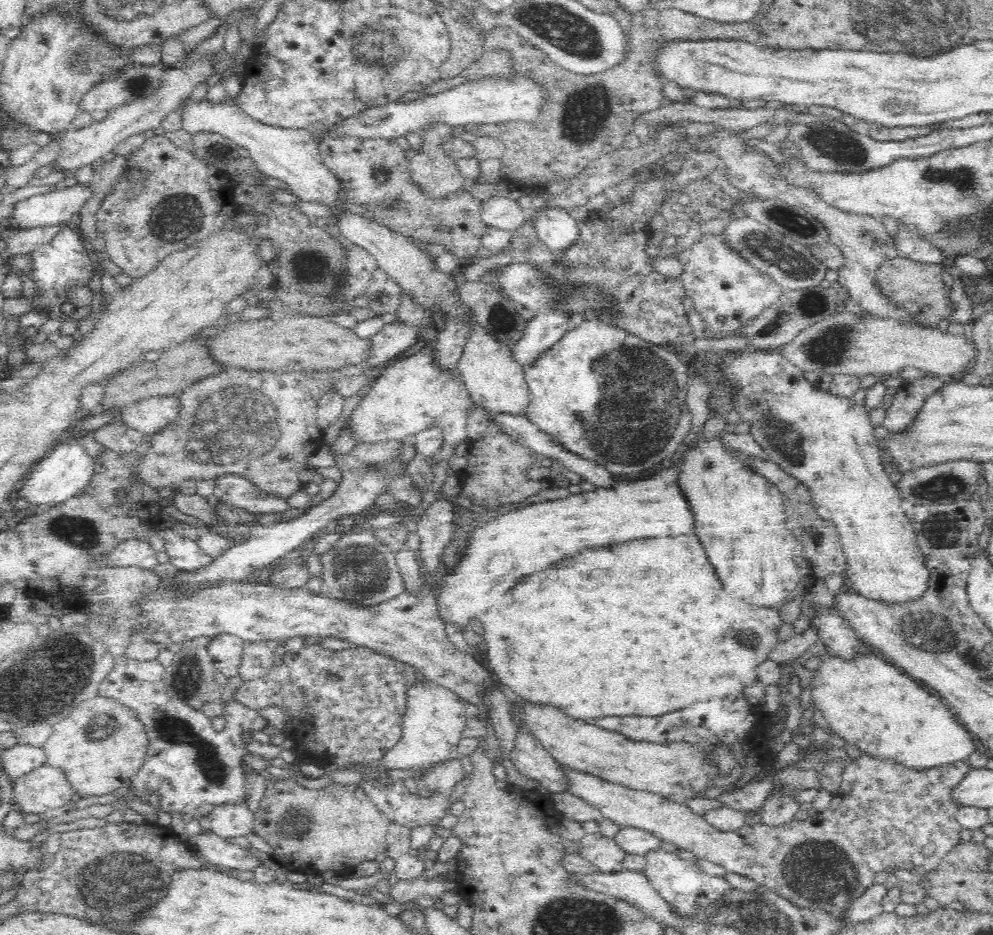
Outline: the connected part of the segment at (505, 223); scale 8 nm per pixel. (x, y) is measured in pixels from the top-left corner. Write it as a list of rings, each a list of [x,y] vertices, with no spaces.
[[[496,195],[483,201],[481,218],[487,227],[512,231],[527,222],[528,211],[515,200]]]

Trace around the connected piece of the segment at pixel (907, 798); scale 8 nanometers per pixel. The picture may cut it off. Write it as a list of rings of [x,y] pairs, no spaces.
[[[862,755],[858,764],[872,760],[878,762],[878,790],[848,790],[850,784],[844,784],[842,776],[841,786],[833,794],[828,809],[813,811],[804,820],[795,819],[782,826],[764,826],[760,822],[746,824],[735,831],[719,831],[706,822],[703,816],[690,811],[687,805],[672,802],[660,794],[626,788],[596,775],[572,769],[564,763],[557,762],[557,768],[565,776],[566,792],[585,800],[620,827],[641,828],[651,832],[664,842],[693,852],[702,860],[705,858],[708,862],[723,866],[727,873],[748,877],[758,886],[776,891],[795,906],[841,916],[875,884],[874,874],[888,866],[909,870],[917,878],[934,870],[948,856],[948,852],[960,843],[960,831],[963,829],[955,817],[958,808],[951,801],[951,792],[972,769],[970,761],[920,771],[905,768],[891,760]]]

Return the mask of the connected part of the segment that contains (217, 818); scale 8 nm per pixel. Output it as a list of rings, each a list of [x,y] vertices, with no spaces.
[[[247,801],[213,805],[210,818],[210,830],[226,840],[253,833],[255,811],[248,807]]]

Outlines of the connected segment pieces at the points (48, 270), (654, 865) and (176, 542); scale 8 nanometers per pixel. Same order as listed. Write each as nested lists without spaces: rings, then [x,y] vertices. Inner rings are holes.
[[[62,225],[62,228],[52,242],[44,244],[33,250],[32,255],[32,274],[30,275],[30,281],[40,290],[41,295],[34,297],[32,302],[32,308],[42,308],[44,304],[49,303],[55,299],[55,294],[59,290],[64,290],[70,285],[76,283],[88,282],[91,277],[92,269],[97,267],[93,266],[92,258],[86,253],[86,248],[82,243],[83,239],[77,229],[72,227],[66,227]]]
[[[654,849],[645,854],[645,867],[642,871],[652,887],[683,916],[692,916],[708,908],[712,902],[716,902],[726,892],[732,890],[724,877],[710,876],[692,860],[687,861],[679,858],[675,852],[666,852],[661,849]]]
[[[172,529],[165,530],[161,536],[166,541],[164,550],[170,557],[169,562],[179,571],[198,572],[214,562],[214,557],[205,554],[196,540],[181,537]]]

